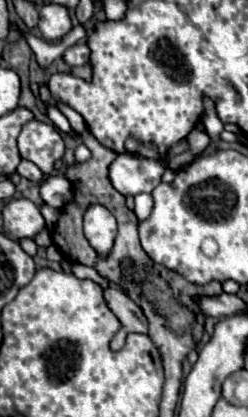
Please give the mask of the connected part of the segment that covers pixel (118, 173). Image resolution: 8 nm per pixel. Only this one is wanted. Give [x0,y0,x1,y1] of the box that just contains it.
[110,142,188,196]

